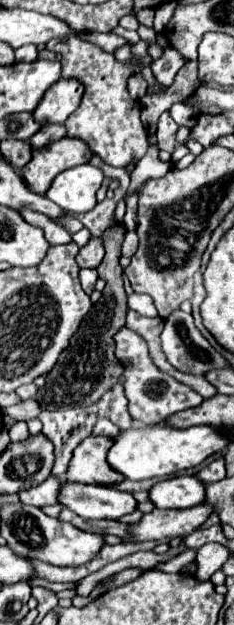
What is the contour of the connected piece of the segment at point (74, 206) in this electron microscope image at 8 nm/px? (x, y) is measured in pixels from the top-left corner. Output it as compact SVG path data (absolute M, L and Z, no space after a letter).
M83 163L59 173L45 197L69 213L87 213L97 205L95 193L103 179L103 169L93 167L91 163Z

